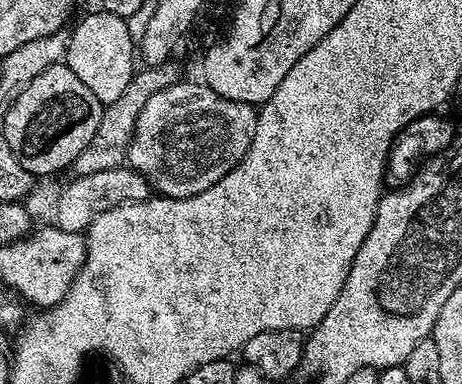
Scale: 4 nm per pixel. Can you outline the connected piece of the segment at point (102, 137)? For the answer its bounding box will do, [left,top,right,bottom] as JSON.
[73,60,181,177]

